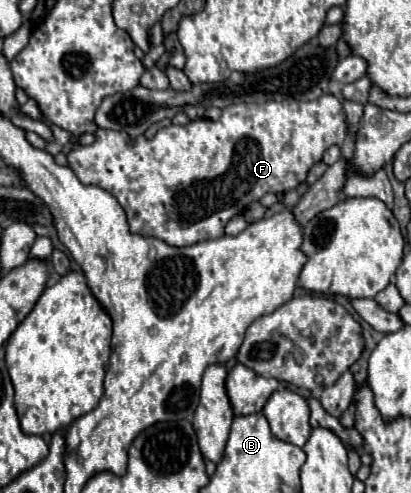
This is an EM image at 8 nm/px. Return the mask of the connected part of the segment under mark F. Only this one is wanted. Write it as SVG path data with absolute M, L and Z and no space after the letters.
M325 93L315 101L267 101L267 103L237 103L237 105L229 105L223 109L221 119L211 121L211 119L195 119L183 127L179 125L169 125L157 131L157 135L149 141L143 135L137 137L133 143L129 143L129 135L127 133L105 133L105 129L97 129L97 139L95 143L83 147L83 145L75 145L67 157L69 167L77 173L79 181L85 185L97 185L109 193L115 195L115 199L121 203L121 207L127 213L127 221L133 233L139 235L151 235L151 237L159 237L161 241L165 241L167 245L175 245L175 247L185 247L185 245L193 245L197 241L205 241L205 239L217 239L221 235L225 235L225 225L231 217L239 215L245 211L245 207L251 201L259 201L265 193L275 193L275 195L283 195L291 189L295 189L299 183L305 181L309 169L321 161L323 153L331 147L331 145L343 145L345 137L347 137L347 119L345 119L345 111L343 111L343 103L331 95Z

